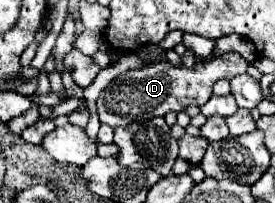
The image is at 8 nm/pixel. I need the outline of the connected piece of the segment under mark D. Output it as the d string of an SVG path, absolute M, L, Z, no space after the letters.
M225 53L211 61L199 61L193 69L185 65L175 67L169 61L155 61L141 69L131 69L117 75L109 87L105 87L97 99L99 119L101 123L117 129L121 125L129 125L133 121L143 121L151 117L163 117L169 111L185 111L191 105L205 105L209 101L215 81L233 79L239 73L247 73L249 63L239 53Z

